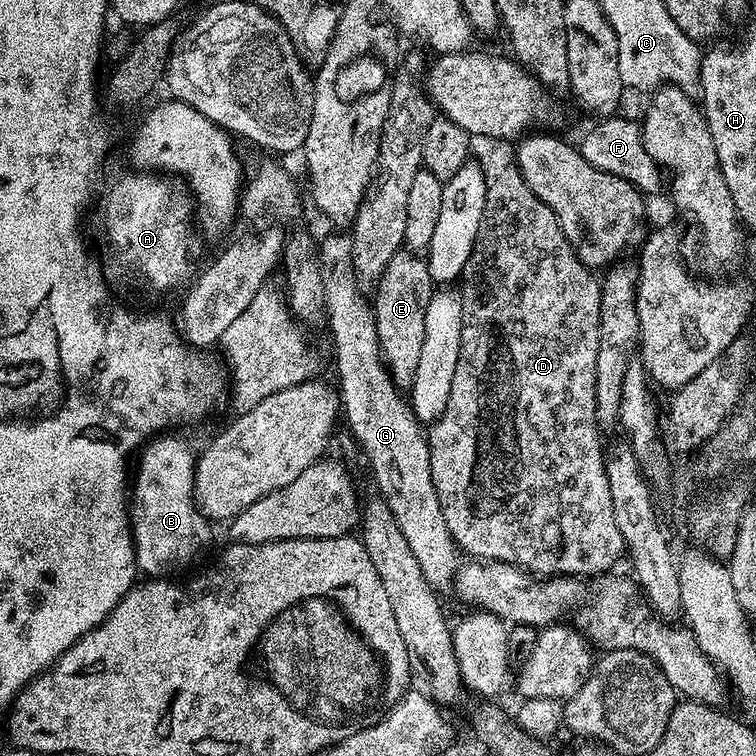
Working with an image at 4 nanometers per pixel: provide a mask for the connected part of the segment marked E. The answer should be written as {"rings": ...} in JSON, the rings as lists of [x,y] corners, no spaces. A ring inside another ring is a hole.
{"rings":[[[401,250],[390,258],[390,266],[375,285],[376,333],[380,343],[380,357],[388,367],[397,389],[411,389],[418,357],[422,355],[422,334],[426,326],[426,306],[434,291],[428,265],[417,253]]]}

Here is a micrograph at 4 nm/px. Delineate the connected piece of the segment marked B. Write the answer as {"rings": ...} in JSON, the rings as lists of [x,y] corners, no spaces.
{"rings":[[[160,434],[139,449],[140,461],[134,464],[134,479],[130,484],[130,523],[132,544],[136,547],[136,567],[148,578],[164,578],[175,568],[192,560],[208,544],[213,525],[196,505],[196,462],[188,444],[176,434]]]}

